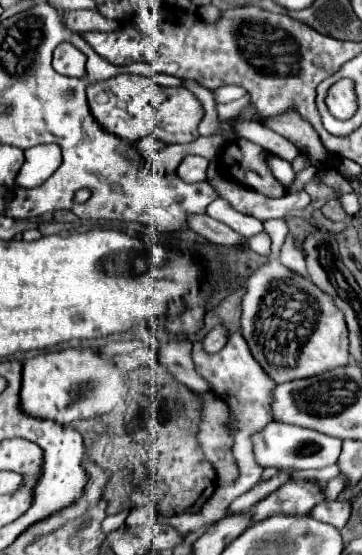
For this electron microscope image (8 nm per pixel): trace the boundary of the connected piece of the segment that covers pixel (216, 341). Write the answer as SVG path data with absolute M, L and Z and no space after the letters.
M216 324L208 334L206 338L202 340L204 344L204 350L214 354L214 352L220 352L220 348L228 342L228 328L224 324Z

